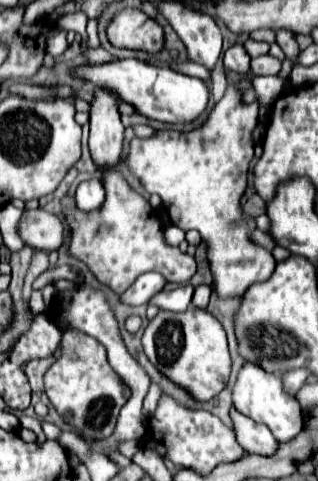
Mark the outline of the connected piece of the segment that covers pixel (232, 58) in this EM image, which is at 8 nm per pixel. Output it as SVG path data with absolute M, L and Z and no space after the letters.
M234 45L224 53L224 67L236 73L246 73L250 69L250 55L246 53L244 45Z

